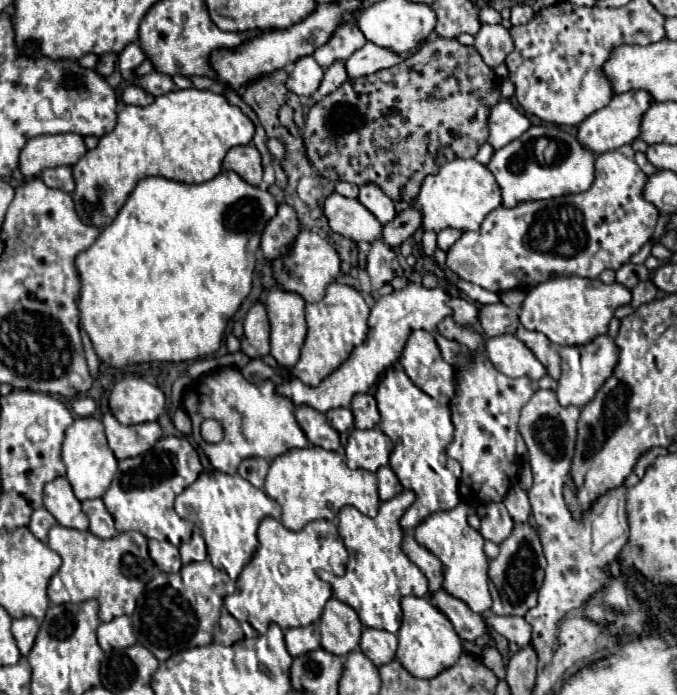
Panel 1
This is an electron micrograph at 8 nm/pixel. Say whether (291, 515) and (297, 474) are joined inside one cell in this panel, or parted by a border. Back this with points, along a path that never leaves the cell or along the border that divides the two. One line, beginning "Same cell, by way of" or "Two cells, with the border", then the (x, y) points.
Same cell, by way of (291, 493)

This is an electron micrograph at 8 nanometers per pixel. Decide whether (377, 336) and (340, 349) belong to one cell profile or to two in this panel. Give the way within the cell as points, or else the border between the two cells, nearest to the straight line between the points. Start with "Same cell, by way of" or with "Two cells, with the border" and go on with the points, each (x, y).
Two cells, with the border (294, 378), (300, 379), (306, 385), (318, 386), (330, 373), (333, 373), (350, 356), (350, 353), (366, 340), (371, 303)

